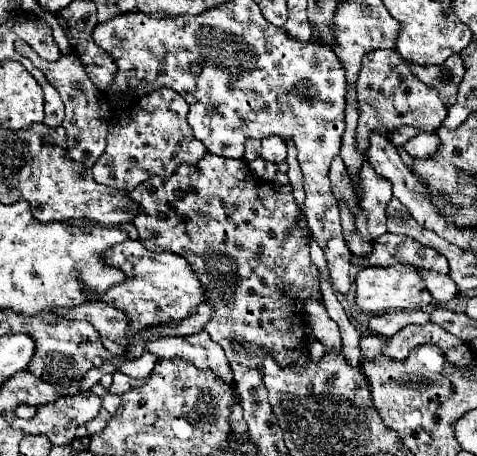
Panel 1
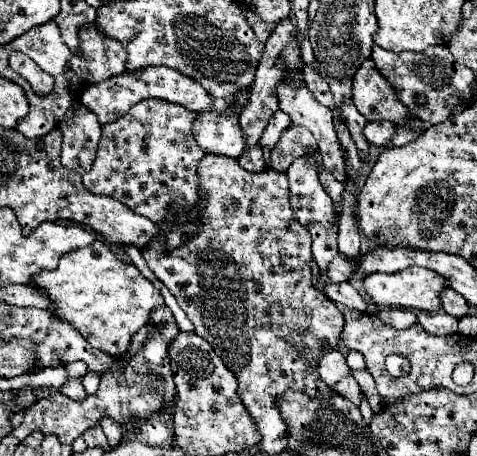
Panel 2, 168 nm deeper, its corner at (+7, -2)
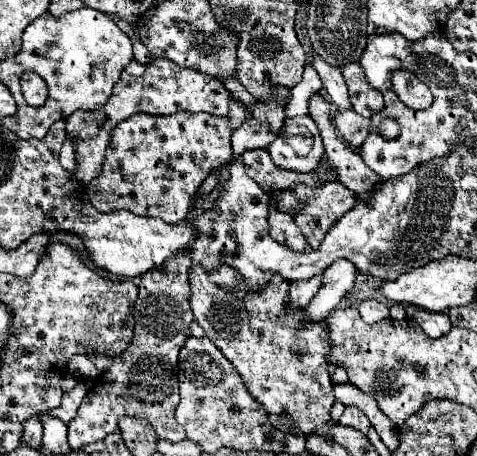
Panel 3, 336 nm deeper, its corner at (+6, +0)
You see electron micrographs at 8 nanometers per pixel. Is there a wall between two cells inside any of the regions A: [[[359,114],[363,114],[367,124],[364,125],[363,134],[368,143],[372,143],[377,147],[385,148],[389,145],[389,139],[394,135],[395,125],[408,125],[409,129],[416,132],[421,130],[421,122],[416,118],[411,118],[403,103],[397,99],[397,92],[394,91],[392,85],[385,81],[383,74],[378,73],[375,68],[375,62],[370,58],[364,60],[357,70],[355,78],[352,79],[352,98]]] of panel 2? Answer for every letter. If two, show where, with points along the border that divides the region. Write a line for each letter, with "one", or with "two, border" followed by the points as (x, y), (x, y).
A: two, border (367, 121), (387, 119), (395, 124)

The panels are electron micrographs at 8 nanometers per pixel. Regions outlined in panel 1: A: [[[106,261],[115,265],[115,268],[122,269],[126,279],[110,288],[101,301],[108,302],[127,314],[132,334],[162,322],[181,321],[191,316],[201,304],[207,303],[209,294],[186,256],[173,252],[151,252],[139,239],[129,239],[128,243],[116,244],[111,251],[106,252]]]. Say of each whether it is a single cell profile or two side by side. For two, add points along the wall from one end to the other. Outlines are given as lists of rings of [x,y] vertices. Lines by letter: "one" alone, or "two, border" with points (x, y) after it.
A: one

